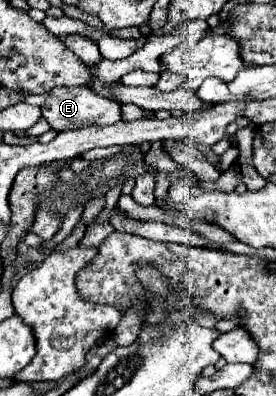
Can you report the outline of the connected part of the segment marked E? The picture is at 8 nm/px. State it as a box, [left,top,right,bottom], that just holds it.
[42,87,122,133]

